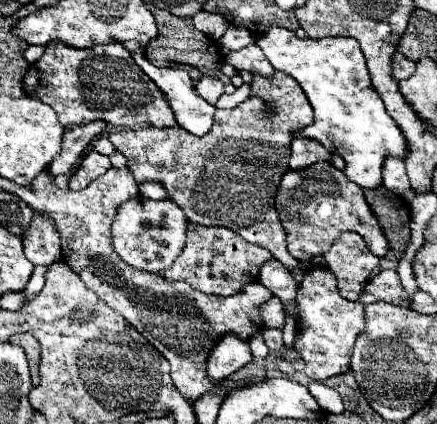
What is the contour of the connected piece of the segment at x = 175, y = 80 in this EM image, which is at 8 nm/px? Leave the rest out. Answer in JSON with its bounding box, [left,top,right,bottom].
[133,54,217,136]

